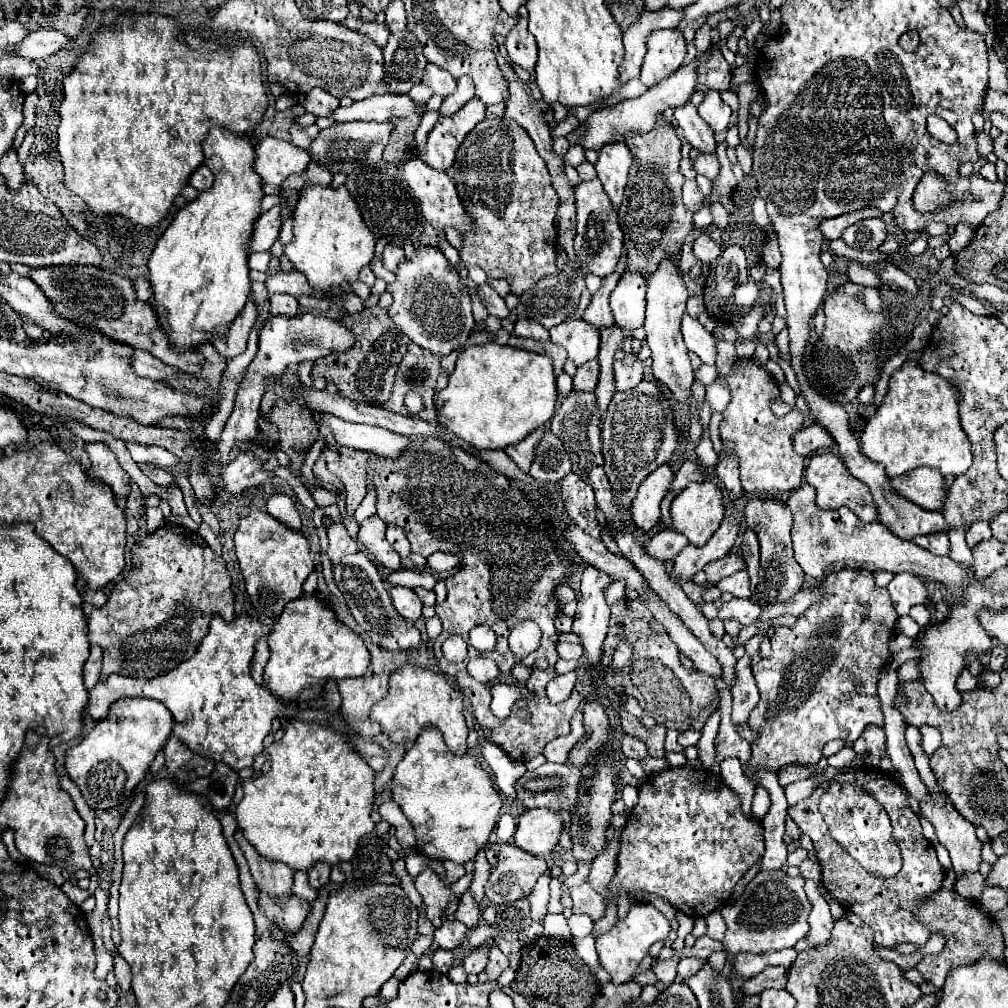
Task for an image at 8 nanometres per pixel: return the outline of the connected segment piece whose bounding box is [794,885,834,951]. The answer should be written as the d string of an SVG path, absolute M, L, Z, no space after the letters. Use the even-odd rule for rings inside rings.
M808 885L806 887L806 895L808 895L808 901L812 903L814 911L808 915L810 933L806 935L806 941L800 941L794 947L796 951L804 951L804 949L810 949L810 947L826 943L830 939L830 931L834 927L834 919L830 915L830 907L824 901L824 897L818 893L818 887L816 885Z

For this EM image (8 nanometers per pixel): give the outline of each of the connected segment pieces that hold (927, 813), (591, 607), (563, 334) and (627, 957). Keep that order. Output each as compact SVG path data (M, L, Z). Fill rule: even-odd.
M932 795L932 799L934 803L922 803L920 809L924 817L934 825L940 843L950 851L956 879L978 873L982 863L982 843L974 833L974 825L962 819L962 815L958 815L948 799L940 799L938 795Z
M586 567L582 571L578 613L574 615L572 631L582 637L582 663L586 667L598 667L602 659L602 643L610 619L610 609L606 605L604 591L610 583L612 579L608 575L602 575L602 571L598 571L596 567Z
M572 317L566 319L566 323L552 327L550 337L552 337L552 343L568 351L568 359L574 361L576 367L596 359L598 355L600 335L594 327L588 327L584 319L572 319Z
M640 903L636 907L630 907L626 919L618 921L608 933L596 939L596 951L600 957L600 965L612 975L614 985L628 983L636 967L640 965L640 961L648 955L648 949L656 941L666 939L668 933L670 933L670 921L656 907L652 907L650 903Z

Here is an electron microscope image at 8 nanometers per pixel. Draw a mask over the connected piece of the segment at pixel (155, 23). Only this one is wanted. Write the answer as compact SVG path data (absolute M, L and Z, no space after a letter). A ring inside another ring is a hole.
M162 15L122 17L114 31L94 35L88 51L64 79L56 145L64 165L64 187L82 197L98 217L120 215L132 225L156 227L166 219L190 175L204 163L202 143L210 129L220 127L246 137L264 119L268 97L254 45L246 41L232 51L194 51L174 39L178 33L182 33L178 23Z

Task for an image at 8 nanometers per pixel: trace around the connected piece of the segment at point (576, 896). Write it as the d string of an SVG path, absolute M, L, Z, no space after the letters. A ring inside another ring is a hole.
M584 881L578 887L572 887L570 889L570 897L574 901L574 905L572 905L574 913L586 913L594 921L598 921L600 917L606 915L608 899L604 895L600 895L598 891L592 891L592 887L590 887L588 881Z

